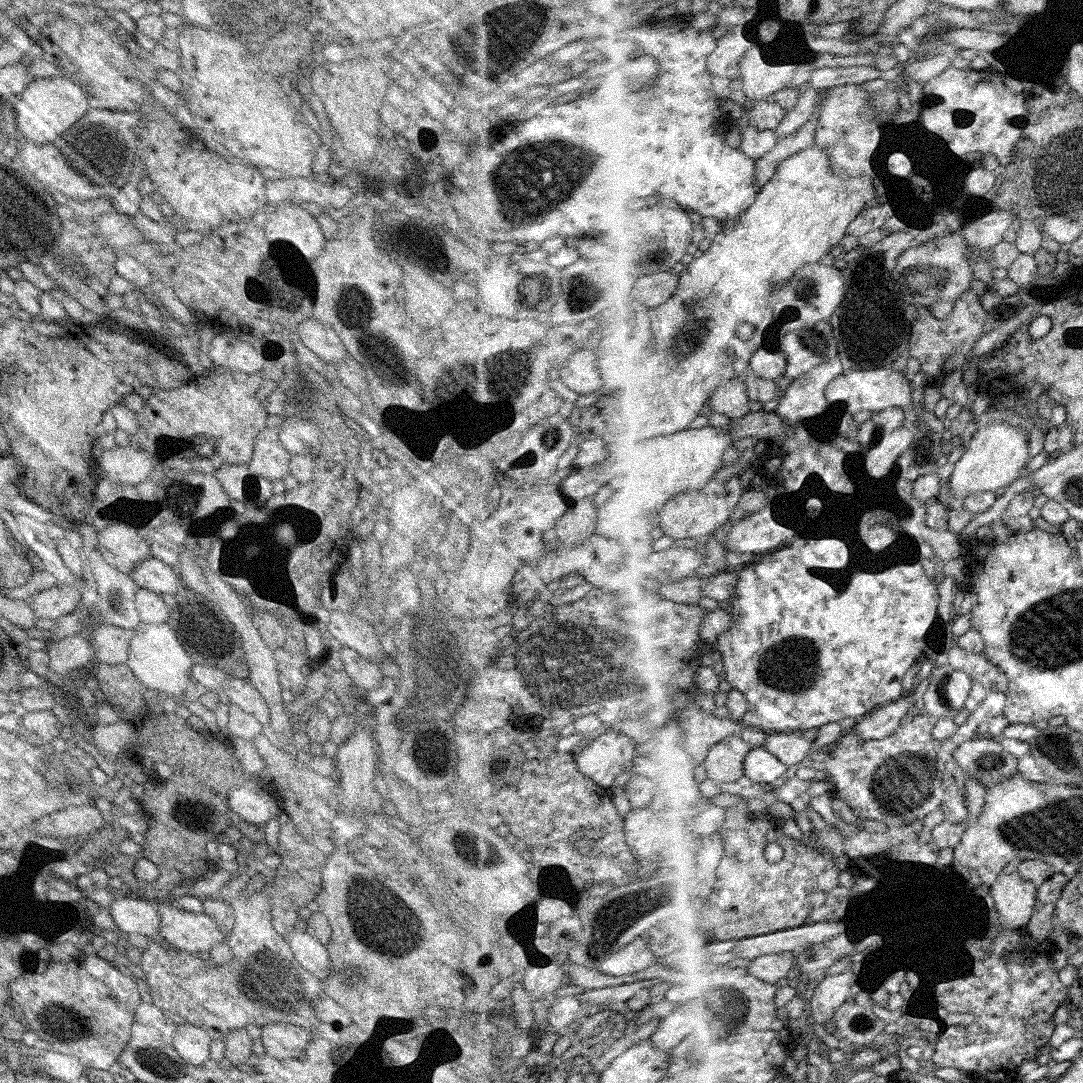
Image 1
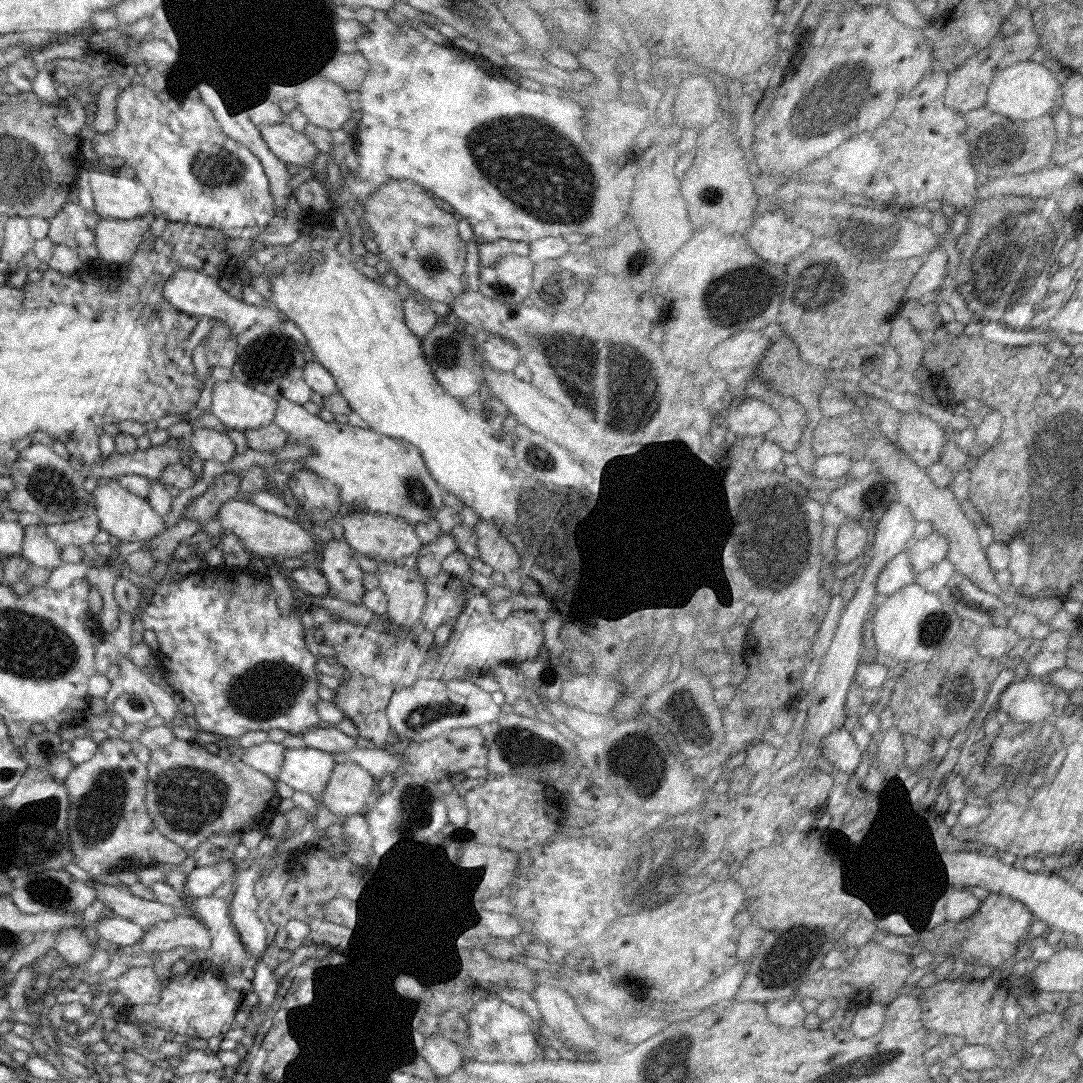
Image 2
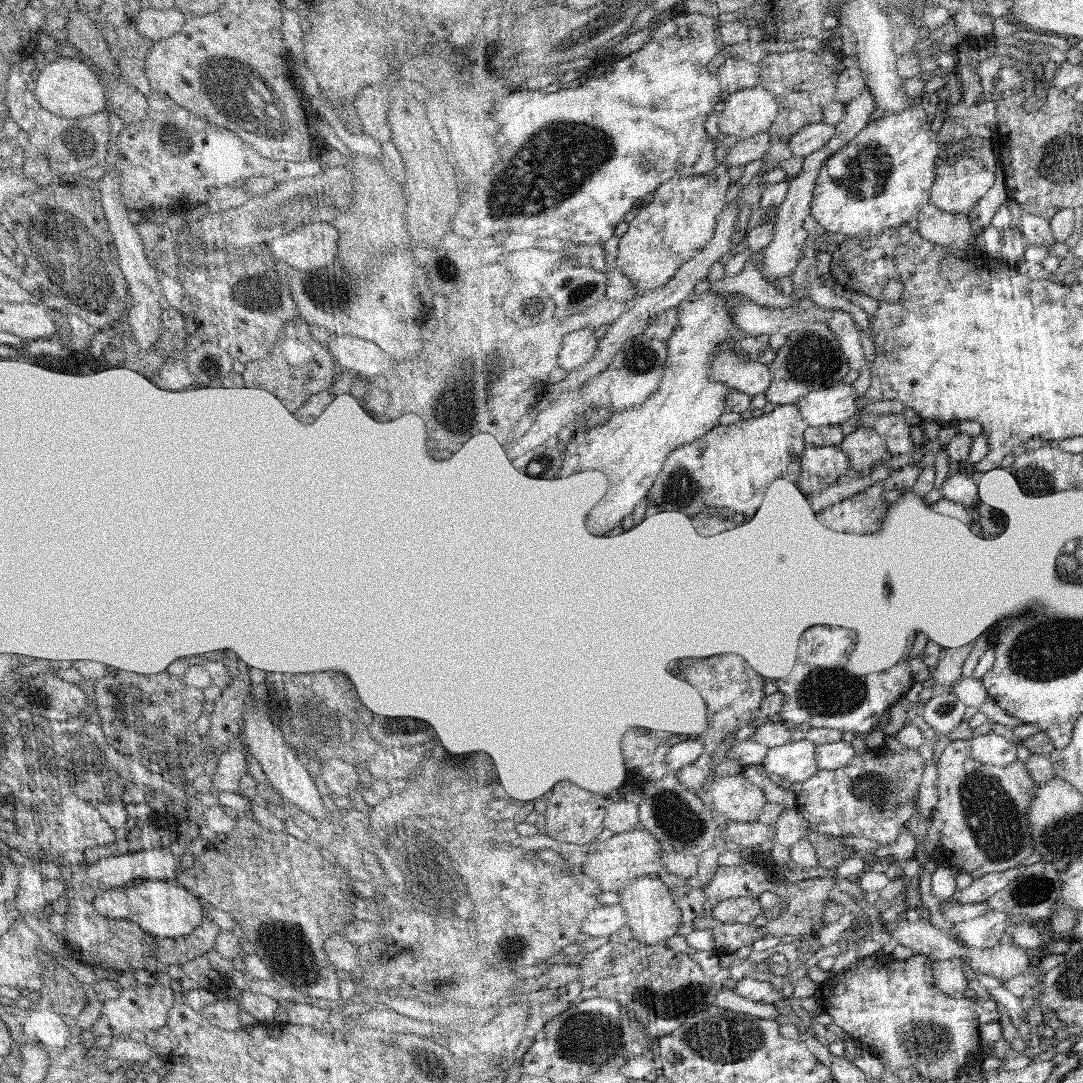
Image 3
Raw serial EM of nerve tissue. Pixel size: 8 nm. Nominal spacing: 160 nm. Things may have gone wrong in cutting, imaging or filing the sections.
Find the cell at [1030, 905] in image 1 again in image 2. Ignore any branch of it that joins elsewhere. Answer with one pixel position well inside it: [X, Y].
[70, 944]

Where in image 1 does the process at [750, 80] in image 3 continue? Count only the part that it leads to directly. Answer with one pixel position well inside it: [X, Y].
[726, 62]

